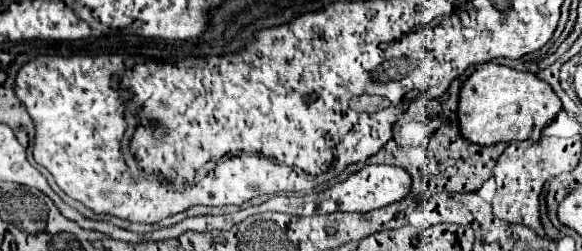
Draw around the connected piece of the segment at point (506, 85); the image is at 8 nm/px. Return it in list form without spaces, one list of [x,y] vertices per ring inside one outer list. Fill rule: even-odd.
[[[497,62],[481,64],[461,88],[461,132],[475,144],[491,146],[507,140],[539,140],[541,130],[559,114],[561,100],[553,88],[531,72],[517,72]]]

